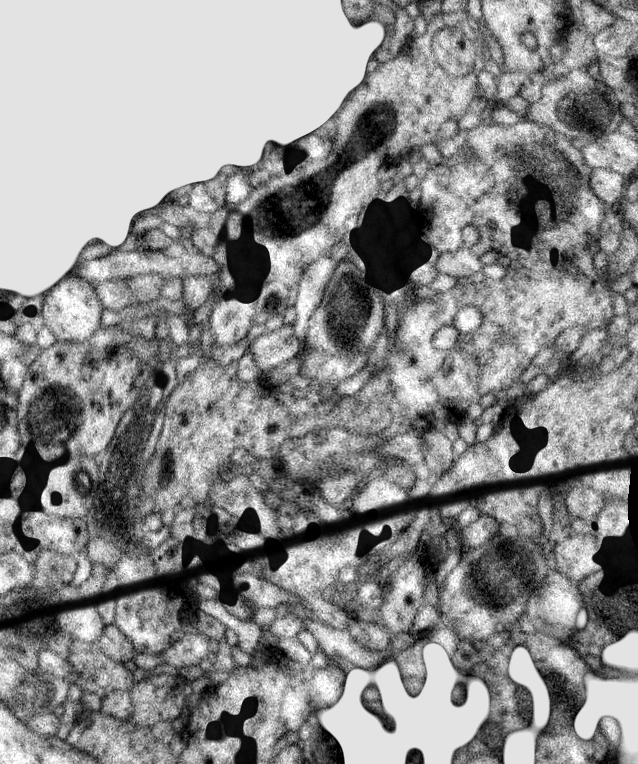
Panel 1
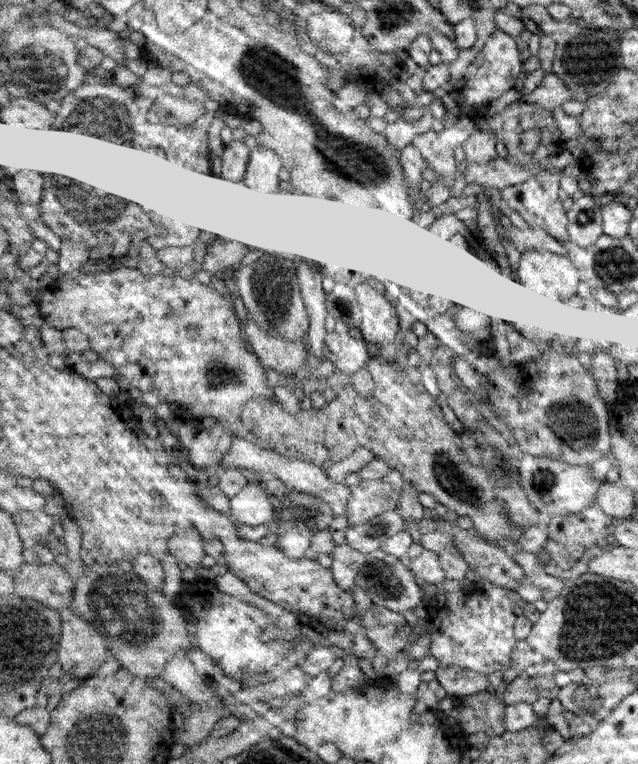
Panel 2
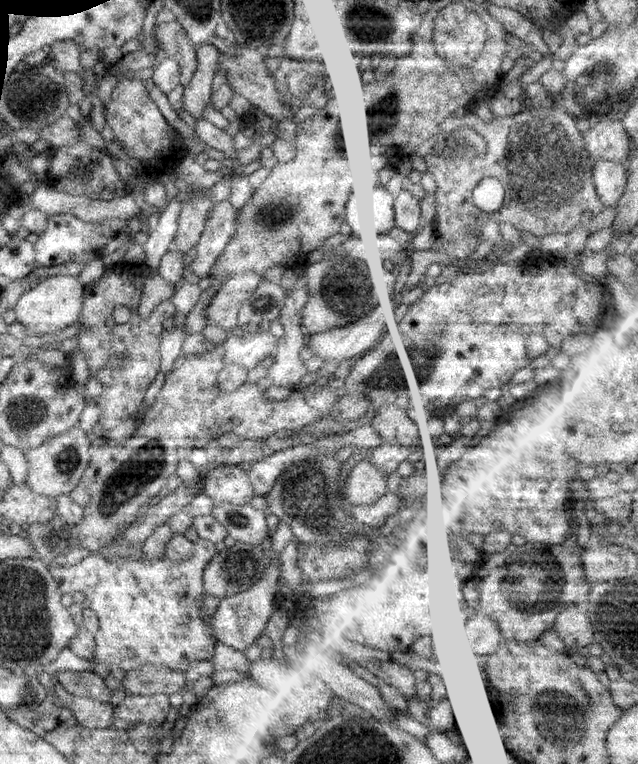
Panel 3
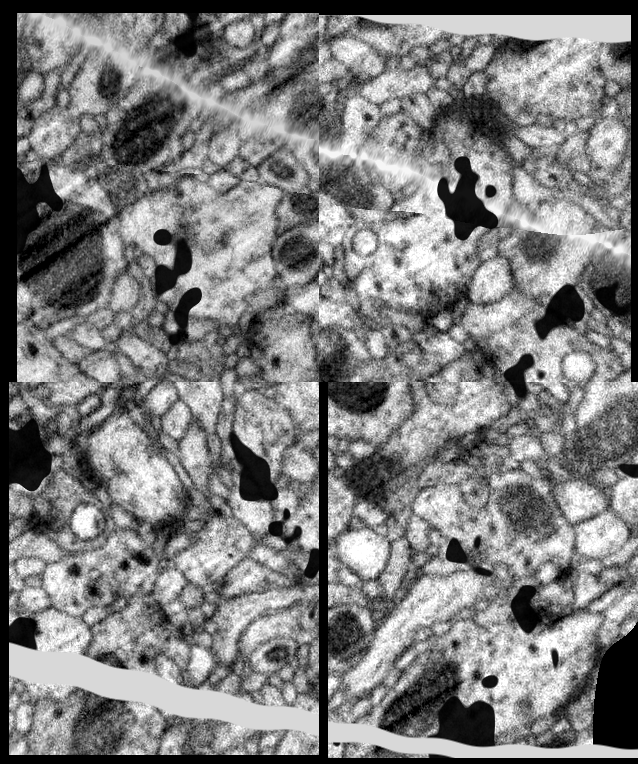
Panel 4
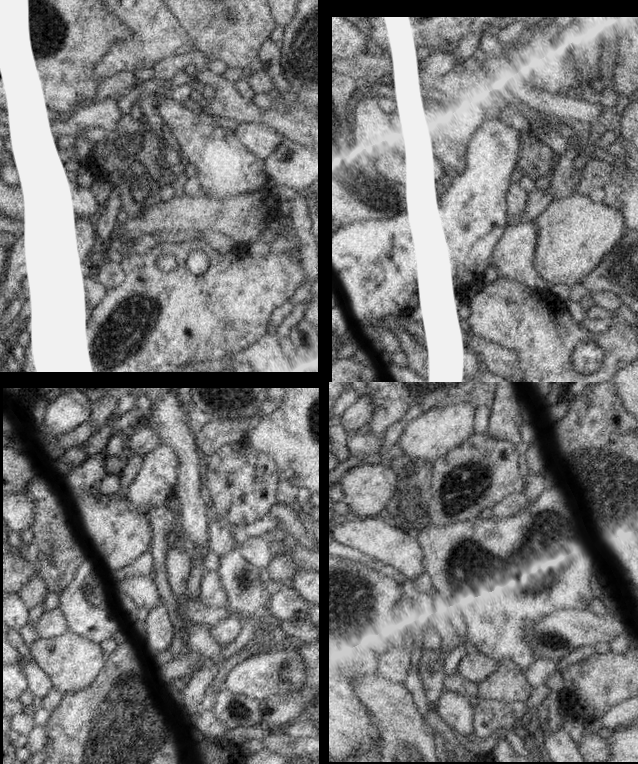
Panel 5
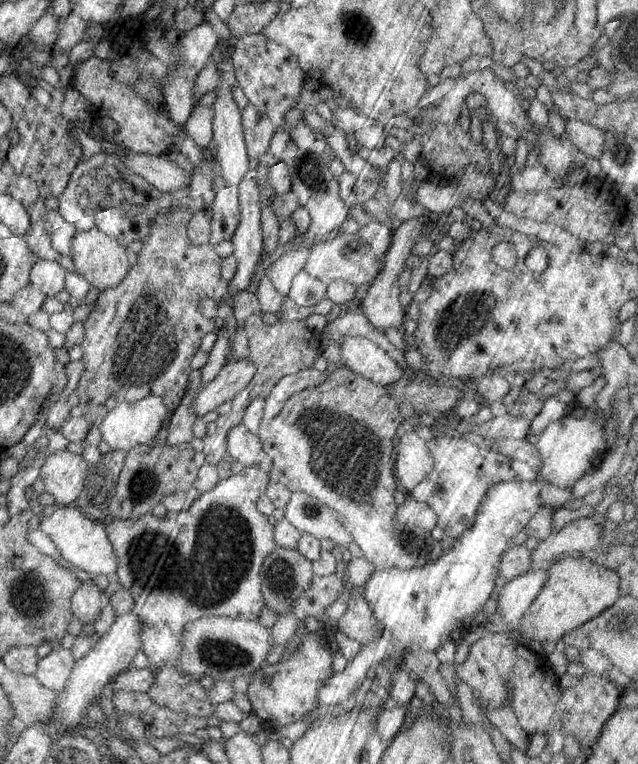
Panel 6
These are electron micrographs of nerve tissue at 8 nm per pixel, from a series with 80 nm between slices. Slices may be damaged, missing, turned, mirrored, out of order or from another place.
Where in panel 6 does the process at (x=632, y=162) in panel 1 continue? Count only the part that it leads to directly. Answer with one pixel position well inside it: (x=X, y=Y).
(x=590, y=140)

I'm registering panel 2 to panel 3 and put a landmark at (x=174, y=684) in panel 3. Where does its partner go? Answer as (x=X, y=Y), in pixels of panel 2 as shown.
(x=451, y=688)

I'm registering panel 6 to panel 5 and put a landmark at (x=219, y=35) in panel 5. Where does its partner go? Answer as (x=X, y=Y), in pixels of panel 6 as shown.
(x=522, y=41)

